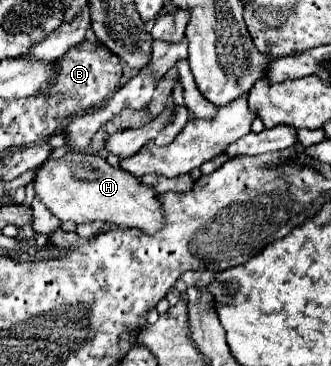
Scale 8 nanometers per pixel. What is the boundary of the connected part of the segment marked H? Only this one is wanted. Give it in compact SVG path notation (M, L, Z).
M66 153L60 159L50 159L42 165L42 169L38 171L38 175L34 177L34 187L36 187L36 195L40 197L40 201L60 219L60 221L74 221L76 225L82 223L92 223L92 221L104 221L104 223L112 223L116 227L134 227L140 229L146 235L154 235L156 231L160 231L160 227L164 227L164 211L160 209L160 199L154 193L152 187L144 185L138 177L134 177L128 171L122 171L120 167L112 167L104 157L96 155L96 153Z

